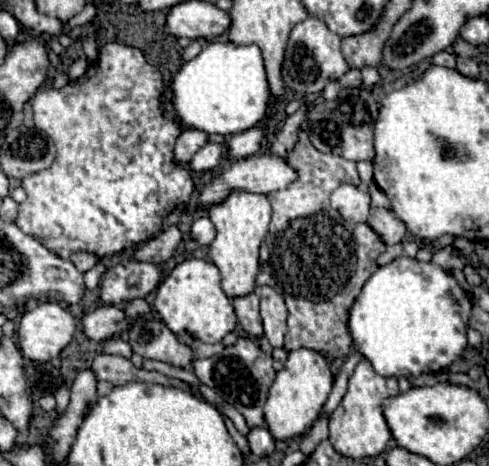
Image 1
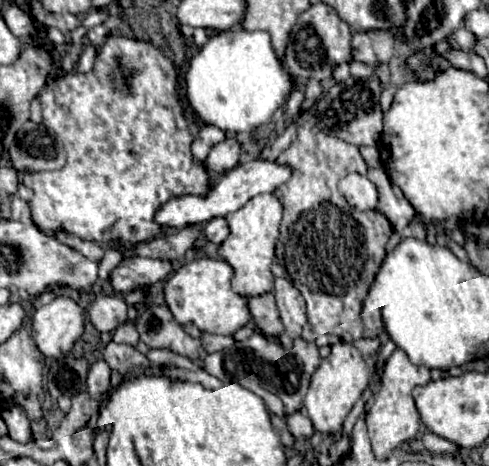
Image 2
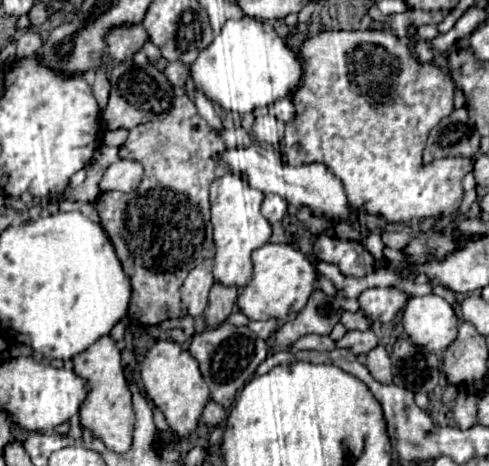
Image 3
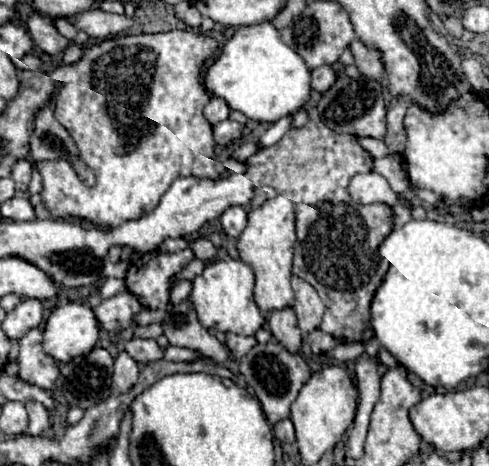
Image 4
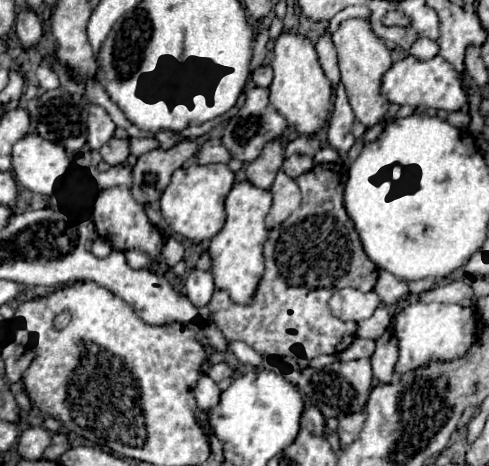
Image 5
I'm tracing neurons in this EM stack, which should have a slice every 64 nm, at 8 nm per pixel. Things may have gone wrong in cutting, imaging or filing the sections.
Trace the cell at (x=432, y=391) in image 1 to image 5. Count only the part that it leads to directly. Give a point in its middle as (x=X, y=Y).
(x=432, y=83)

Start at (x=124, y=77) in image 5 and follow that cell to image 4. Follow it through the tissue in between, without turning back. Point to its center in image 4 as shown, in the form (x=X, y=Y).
(x=206, y=451)

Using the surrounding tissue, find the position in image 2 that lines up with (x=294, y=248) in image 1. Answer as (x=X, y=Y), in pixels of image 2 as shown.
(x=307, y=240)

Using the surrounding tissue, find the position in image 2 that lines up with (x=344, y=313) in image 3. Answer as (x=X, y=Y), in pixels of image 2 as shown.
(x=136, y=323)

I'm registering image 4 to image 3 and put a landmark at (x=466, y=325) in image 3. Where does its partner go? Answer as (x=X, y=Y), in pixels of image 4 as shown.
(x=36, y=333)

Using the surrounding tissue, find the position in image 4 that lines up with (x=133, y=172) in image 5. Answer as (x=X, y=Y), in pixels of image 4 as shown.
(x=162, y=323)

